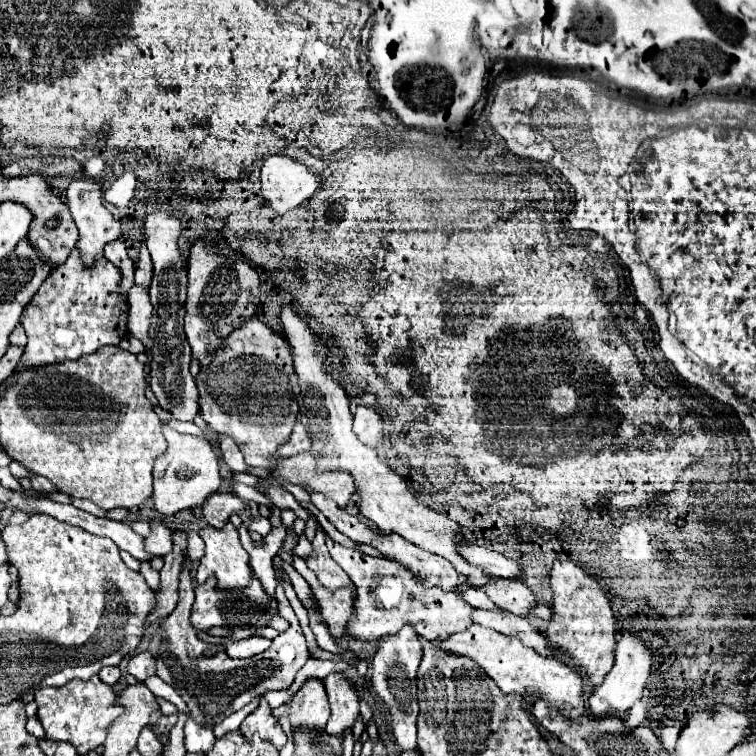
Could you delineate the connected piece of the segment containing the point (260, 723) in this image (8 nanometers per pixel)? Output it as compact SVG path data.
M263 695L259 697L257 709L245 717L239 731L243 733L243 737L247 741L253 741L253 739L269 741L277 751L281 751L287 743L287 735L279 727L279 719L273 717L273 711L271 711L271 707Z

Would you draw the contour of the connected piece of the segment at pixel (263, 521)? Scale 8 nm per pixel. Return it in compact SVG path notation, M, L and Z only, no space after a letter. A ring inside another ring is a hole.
M259 515L256 518L251 518L249 530L259 533L262 537L268 535L272 530L272 525L268 518Z

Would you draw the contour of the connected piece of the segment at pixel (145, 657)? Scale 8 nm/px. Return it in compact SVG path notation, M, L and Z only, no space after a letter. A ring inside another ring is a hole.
M149 651L137 653L127 665L127 673L137 677L137 681L145 681L149 675L155 675L155 663L157 659Z

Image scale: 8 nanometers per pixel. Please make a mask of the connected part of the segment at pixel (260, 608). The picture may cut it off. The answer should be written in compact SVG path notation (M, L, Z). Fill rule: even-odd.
M253 577L249 587L245 587L245 591L241 591L241 595L221 595L221 591L213 591L213 579L209 579L203 585L195 587L191 625L197 631L207 631L209 627L215 627L215 625L231 627L233 639L245 639L245 637L255 635L255 631L259 627L265 627L269 623L271 615L275 615L275 613L277 613L275 597L269 597L261 591L261 583L257 581L257 577Z

